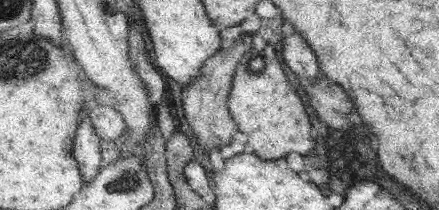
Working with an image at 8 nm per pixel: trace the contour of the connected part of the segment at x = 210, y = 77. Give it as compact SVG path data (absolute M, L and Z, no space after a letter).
M253 32L244 33L236 38L234 44L222 48L205 62L205 66L201 68L201 75L198 75L193 83L182 86L183 115L206 154L232 143L236 134L240 132L238 123L229 109L229 96L233 88L233 78L237 74L242 57L247 52L254 51L252 34Z

